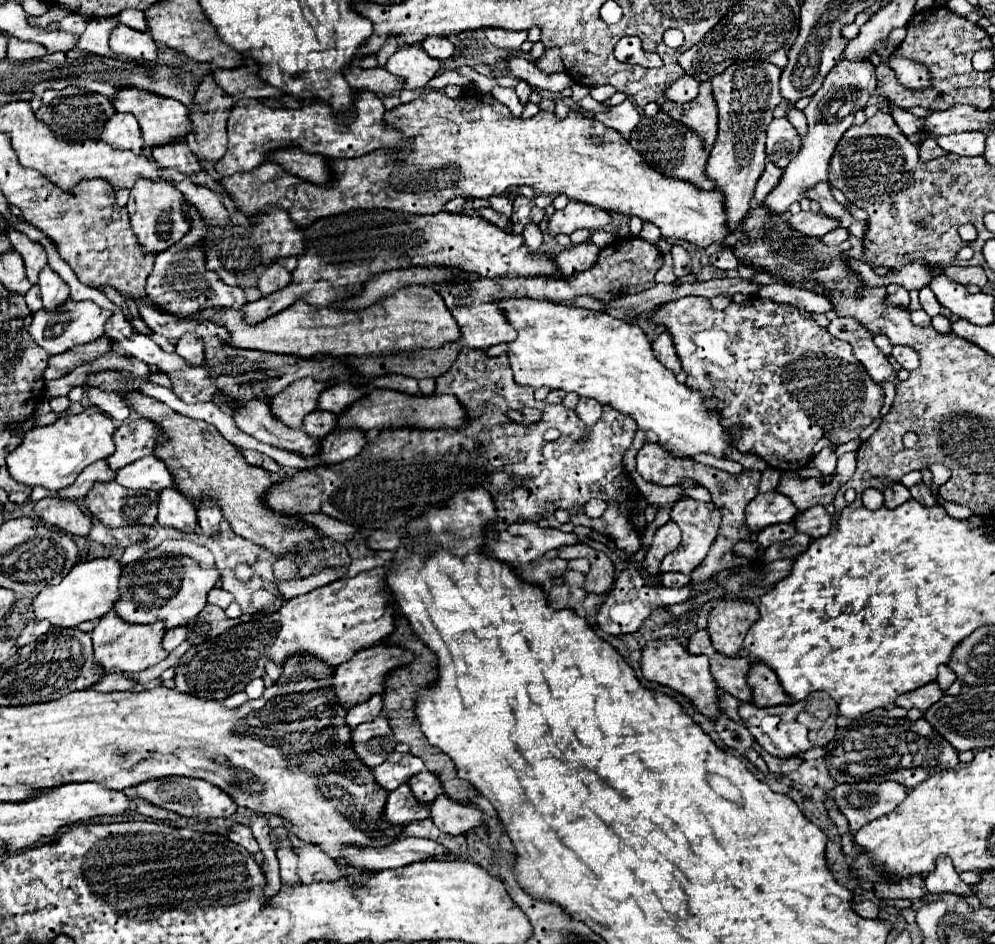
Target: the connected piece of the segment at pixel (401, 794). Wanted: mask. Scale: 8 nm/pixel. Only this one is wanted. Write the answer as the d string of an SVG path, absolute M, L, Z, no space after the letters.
M401 784L397 790L389 792L383 818L391 824L409 824L415 820L425 820L429 818L429 806L431 804L423 804L413 796L409 784Z

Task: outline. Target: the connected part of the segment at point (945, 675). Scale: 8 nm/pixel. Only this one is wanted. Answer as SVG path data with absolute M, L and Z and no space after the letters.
M943 666L941 670L939 670L939 676L937 676L937 684L941 686L941 690L943 692L947 692L947 688L951 686L955 682L955 674L947 668L947 666Z

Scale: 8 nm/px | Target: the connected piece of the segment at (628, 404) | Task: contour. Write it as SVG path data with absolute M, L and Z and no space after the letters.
M501 298L497 300L499 310L503 310L507 322L517 330L517 338L509 342L507 358L511 370L515 374L515 382L521 386L541 388L547 386L549 390L565 390L575 392L577 396L593 398L599 404L609 404L617 412L631 416L639 430L647 432L653 430L659 434L659 444L665 450L675 450L681 454L697 454L709 452L717 458L723 458L725 446L731 444L731 438L737 440L741 430L735 428L729 436L725 428L721 428L721 418L717 412L707 412L701 392L687 388L675 380L675 374L667 370L651 350L651 342L643 334L639 326L627 324L623 320L611 318L605 312L571 308L549 300L531 300L531 298Z

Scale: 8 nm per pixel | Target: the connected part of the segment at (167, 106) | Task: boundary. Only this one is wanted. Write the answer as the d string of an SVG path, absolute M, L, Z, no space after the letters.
M123 88L123 92L117 92L117 96L113 96L111 104L117 112L131 112L139 120L139 126L141 126L141 132L145 138L145 146L149 146L149 148L167 144L175 138L183 138L191 128L191 120L189 120L189 112L187 112L185 104L181 104L173 98L157 96L155 92L149 92L149 90Z

